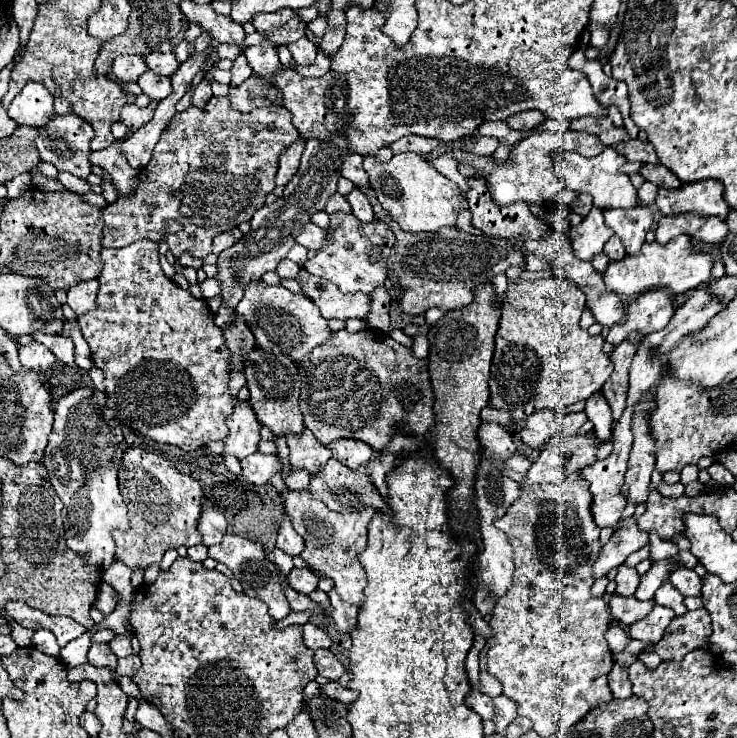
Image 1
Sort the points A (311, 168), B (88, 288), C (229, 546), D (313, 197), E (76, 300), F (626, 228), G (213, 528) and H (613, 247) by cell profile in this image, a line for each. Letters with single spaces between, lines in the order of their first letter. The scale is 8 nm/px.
A D
B E
C
F
G
H

